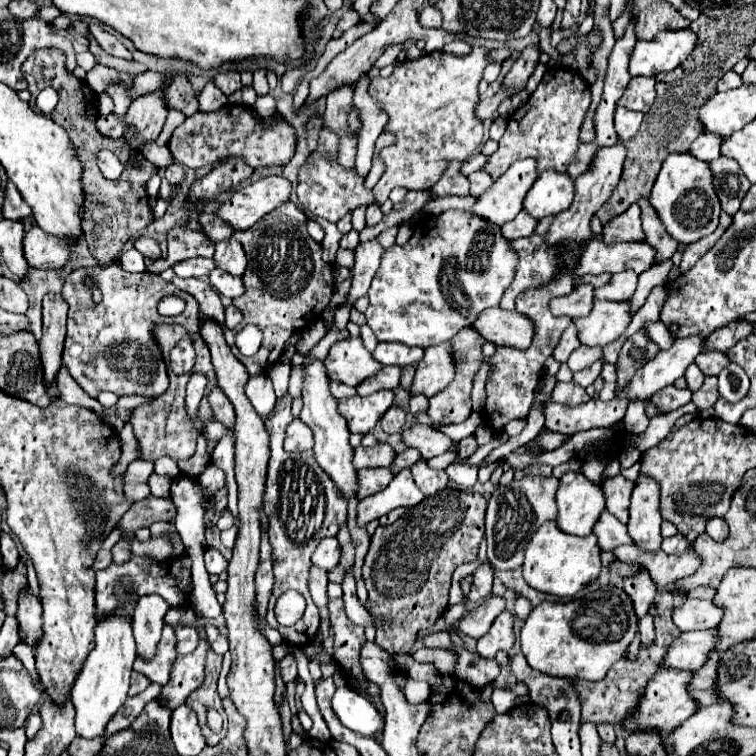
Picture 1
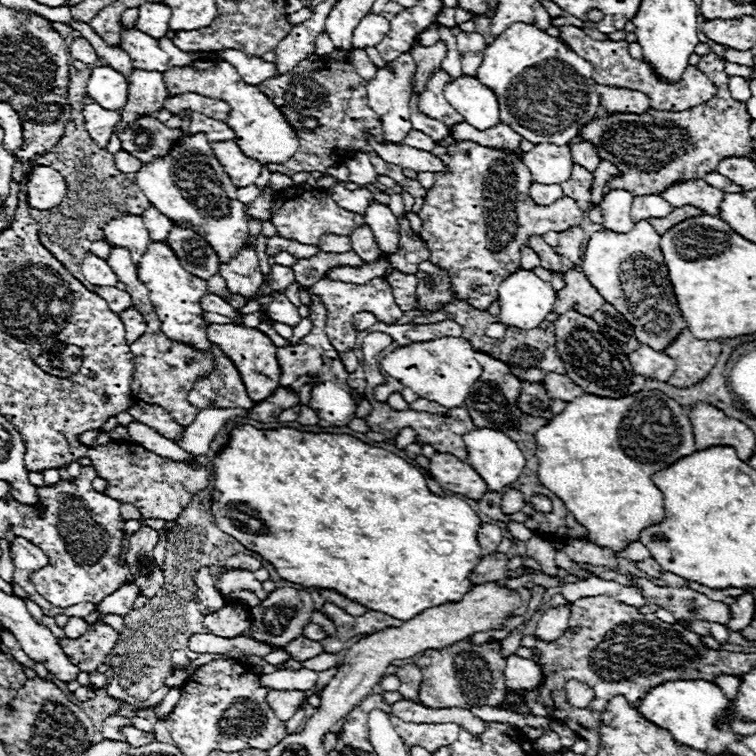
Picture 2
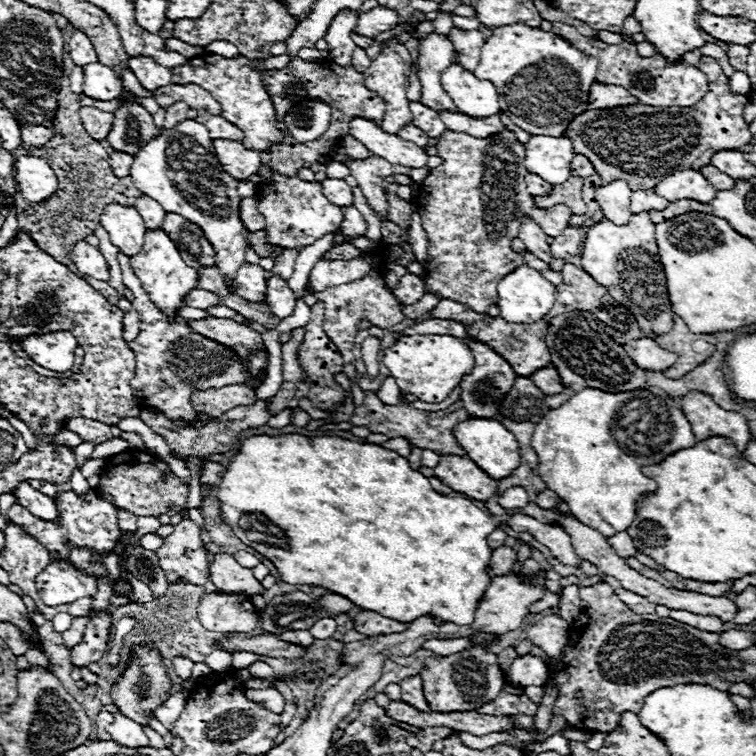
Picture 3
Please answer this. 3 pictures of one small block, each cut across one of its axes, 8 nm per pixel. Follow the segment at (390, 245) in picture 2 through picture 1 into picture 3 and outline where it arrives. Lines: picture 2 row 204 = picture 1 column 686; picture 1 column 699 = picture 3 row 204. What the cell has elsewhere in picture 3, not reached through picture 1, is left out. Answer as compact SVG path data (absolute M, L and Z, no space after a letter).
M338 146L338 154L334 154L334 160L338 162L344 162L352 176L358 180L358 188L362 190L368 206L378 214L378 218L384 222L388 220L388 200L380 188L380 182L382 178L390 176L390 174L408 174L410 170L408 168L402 168L402 166L392 166L390 162L386 162L384 158L378 158L378 156L372 156L364 162L348 162L346 160L346 154L344 154L344 148Z

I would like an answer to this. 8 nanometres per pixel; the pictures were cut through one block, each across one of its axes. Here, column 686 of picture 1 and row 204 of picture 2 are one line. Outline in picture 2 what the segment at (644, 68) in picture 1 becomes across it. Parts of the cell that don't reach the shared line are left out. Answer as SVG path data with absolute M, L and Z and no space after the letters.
M32 166L28 178L28 204L36 210L50 210L58 206L66 194L66 182L58 170L50 166Z

